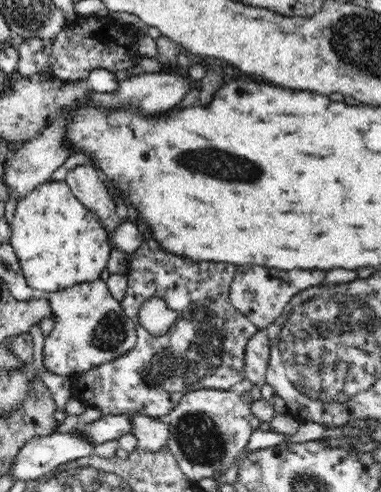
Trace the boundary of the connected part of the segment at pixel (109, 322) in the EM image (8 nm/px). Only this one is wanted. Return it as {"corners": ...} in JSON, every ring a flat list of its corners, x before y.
{"corners":[[101,279,90,284,77,284,66,290,52,292,46,297,55,317,55,332,45,338,43,348,43,365,48,371,60,376,71,377,75,373,98,368,100,364,114,360,114,358,130,352,136,346,135,322,126,316,120,301,112,297,108,286]]}

